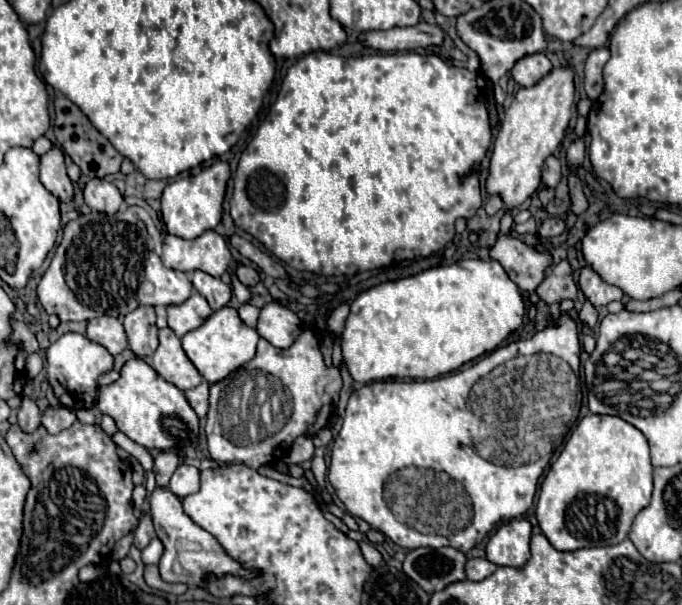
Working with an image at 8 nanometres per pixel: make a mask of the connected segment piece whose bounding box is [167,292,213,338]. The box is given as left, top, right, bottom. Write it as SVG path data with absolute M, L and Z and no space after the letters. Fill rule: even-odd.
M193 292L183 304L179 306L167 306L167 320L169 320L169 328L181 338L187 332L199 328L209 316L213 314L211 306L207 304L207 300L199 294Z

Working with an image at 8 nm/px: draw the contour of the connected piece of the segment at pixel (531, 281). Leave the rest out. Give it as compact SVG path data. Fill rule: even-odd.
M511 210L505 211L500 223L501 228L497 234L497 240L489 248L491 258L497 260L505 268L509 278L523 292L535 292L537 286L545 280L545 270L553 264L551 252L537 250L535 246L529 246L509 234L513 224Z

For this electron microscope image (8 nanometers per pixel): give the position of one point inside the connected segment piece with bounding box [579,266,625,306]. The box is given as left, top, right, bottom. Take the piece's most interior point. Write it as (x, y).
(600, 293)

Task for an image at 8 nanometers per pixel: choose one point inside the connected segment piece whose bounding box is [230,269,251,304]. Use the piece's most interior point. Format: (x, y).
(242, 293)

